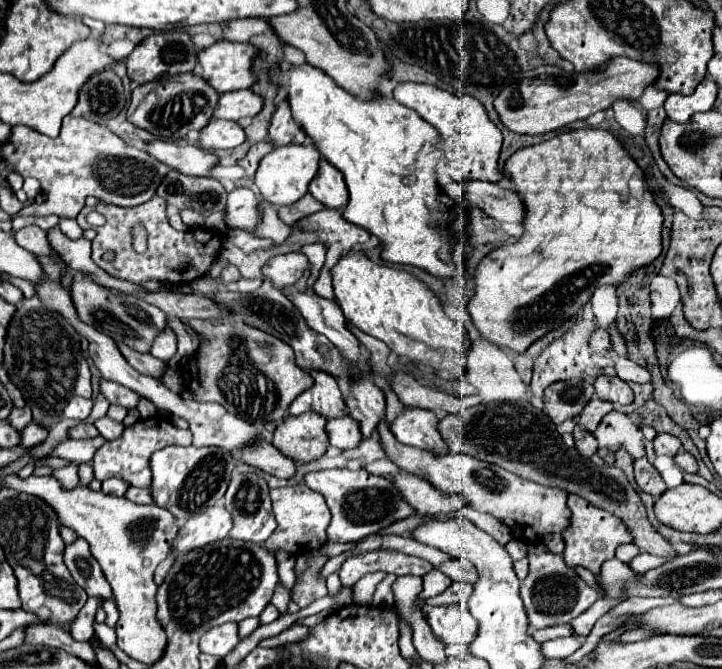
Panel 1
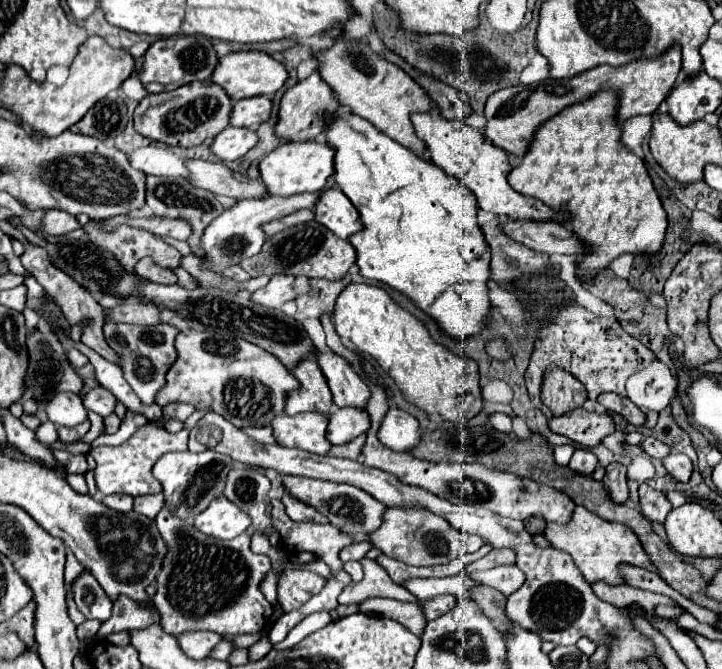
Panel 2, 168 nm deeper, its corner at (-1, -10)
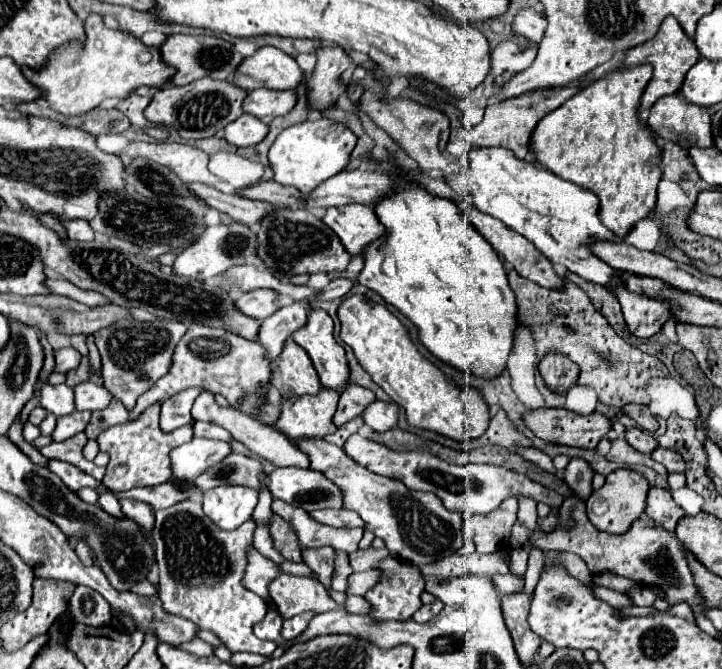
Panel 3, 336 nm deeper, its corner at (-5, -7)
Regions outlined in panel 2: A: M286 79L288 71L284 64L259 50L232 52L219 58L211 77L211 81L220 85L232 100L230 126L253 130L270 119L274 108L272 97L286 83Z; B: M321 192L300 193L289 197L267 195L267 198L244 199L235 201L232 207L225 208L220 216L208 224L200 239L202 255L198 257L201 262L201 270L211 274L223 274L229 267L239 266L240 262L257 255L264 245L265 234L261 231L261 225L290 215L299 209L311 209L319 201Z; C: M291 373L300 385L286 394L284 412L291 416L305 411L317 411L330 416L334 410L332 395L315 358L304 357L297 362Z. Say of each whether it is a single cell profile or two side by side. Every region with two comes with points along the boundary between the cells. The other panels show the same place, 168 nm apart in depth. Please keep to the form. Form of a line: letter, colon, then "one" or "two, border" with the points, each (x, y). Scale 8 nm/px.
A: two, border (271, 97), (268, 94), (257, 94), (240, 98), (233, 104)
B: one
C: one

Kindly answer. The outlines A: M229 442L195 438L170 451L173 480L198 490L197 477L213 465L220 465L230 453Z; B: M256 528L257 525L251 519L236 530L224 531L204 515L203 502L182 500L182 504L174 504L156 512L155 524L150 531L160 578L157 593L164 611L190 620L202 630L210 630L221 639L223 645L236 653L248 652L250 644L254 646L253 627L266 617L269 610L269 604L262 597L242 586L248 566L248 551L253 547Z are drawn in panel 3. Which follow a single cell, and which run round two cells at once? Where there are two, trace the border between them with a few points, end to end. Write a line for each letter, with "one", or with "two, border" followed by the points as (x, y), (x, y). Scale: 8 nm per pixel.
A: one
B: one

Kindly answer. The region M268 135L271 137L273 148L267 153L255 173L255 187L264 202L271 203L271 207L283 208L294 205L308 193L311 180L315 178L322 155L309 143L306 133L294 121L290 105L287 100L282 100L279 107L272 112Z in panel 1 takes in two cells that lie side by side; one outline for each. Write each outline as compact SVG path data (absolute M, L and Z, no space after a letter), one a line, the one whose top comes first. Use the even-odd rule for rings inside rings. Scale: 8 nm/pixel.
M282 100L279 107L272 112L268 135L271 137L270 144L272 144L274 148L309 143L306 133L300 125L294 121L287 100Z
M311 143L273 147L270 153L261 159L256 169L254 183L260 198L265 203L271 203L271 207L283 208L294 205L308 193L309 185L317 174L321 158L322 155Z

